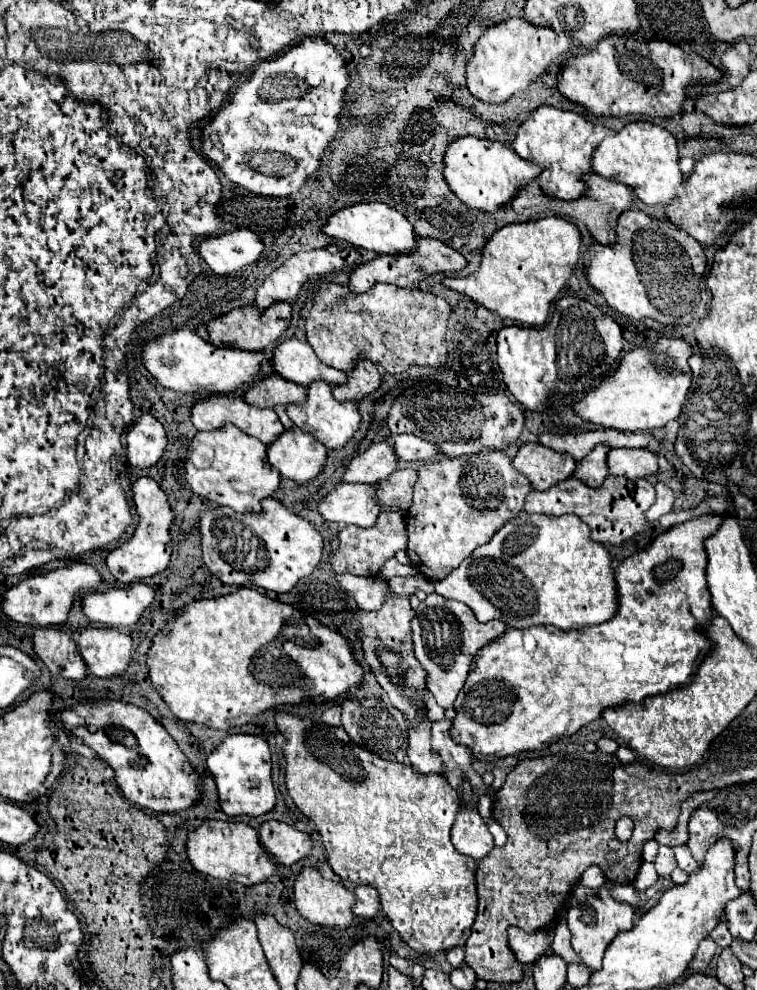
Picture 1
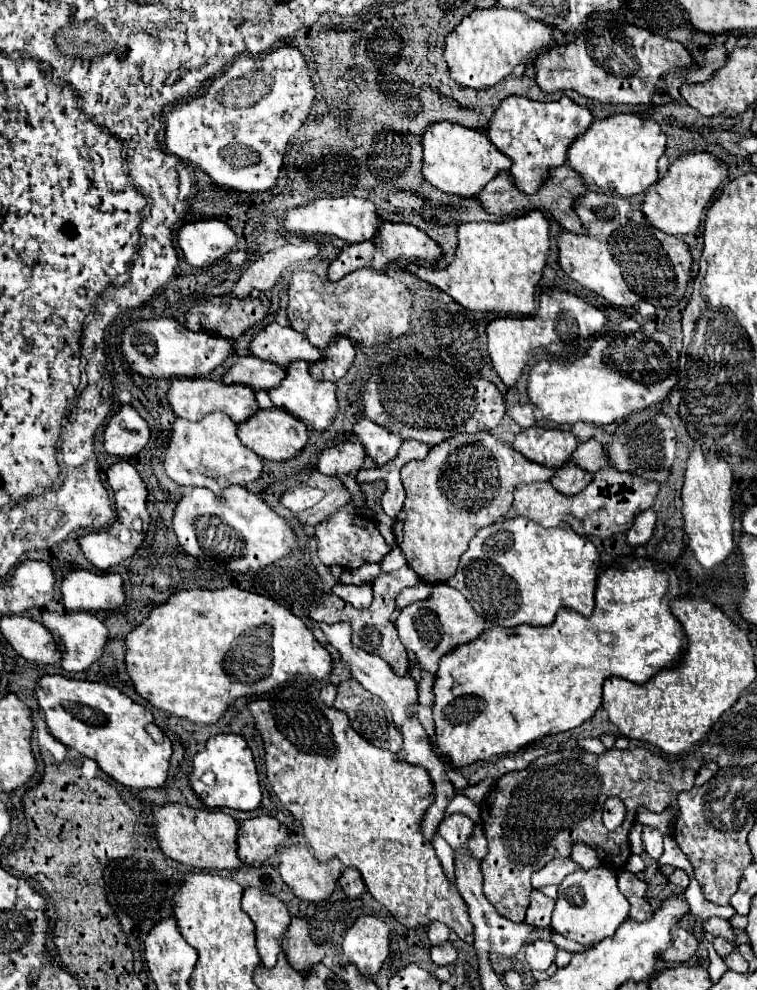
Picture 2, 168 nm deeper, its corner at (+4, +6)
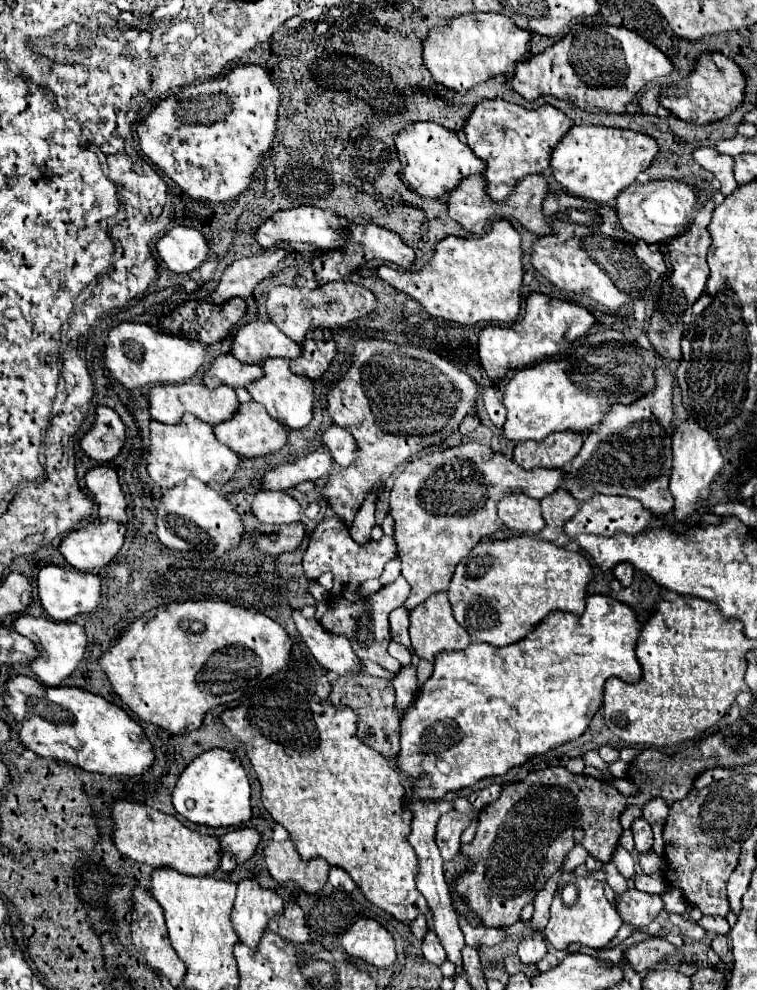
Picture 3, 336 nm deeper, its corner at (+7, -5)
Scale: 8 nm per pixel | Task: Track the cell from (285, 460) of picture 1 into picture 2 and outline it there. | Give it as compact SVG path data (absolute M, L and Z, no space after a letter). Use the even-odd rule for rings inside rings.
M276 407L260 409L258 413L254 413L254 417L250 417L250 421L244 421L242 425L238 425L238 437L248 449L252 449L262 459L270 459L270 461L292 459L308 445L306 425L294 419L284 409L276 409Z

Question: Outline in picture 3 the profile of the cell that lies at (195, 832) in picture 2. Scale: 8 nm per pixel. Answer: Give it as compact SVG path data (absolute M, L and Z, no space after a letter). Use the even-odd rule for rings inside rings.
M115 802L113 804L115 832L113 840L117 848L143 864L153 868L171 868L185 876L213 876L221 860L221 842L215 836L199 834L183 826L175 816L163 814L159 810L135 804L135 802Z

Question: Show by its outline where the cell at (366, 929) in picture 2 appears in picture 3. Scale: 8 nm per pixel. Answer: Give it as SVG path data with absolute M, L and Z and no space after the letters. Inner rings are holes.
M357 920L341 940L351 958L359 958L375 968L389 968L395 962L395 942L391 934L375 920Z

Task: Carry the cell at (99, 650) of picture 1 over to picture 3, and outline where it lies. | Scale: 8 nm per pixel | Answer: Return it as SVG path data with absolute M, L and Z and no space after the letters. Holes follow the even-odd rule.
M21 616L13 622L13 628L27 636L29 640L35 642L39 648L39 658L29 664L29 668L39 676L39 680L47 686L59 686L65 678L69 678L79 662L85 656L87 648L87 634L85 628L75 624L75 622L55 622L55 620L45 620L45 618L33 618L33 616Z

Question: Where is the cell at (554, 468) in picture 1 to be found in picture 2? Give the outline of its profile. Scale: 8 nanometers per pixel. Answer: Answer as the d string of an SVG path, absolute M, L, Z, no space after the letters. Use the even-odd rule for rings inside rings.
M542 427L522 429L520 433L516 433L512 443L512 447L530 461L556 469L560 469L568 461L576 445L578 439L570 431L542 429Z

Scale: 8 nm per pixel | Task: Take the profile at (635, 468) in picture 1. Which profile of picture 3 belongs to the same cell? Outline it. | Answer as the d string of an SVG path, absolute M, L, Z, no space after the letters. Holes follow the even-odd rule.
M465 442L459 446L445 448L441 452L427 454L423 458L411 460L403 472L395 478L391 496L389 496L389 514L395 520L395 542L401 560L401 572L405 580L411 584L411 594L405 602L407 608L415 608L425 602L429 596L437 592L447 592L455 566L477 546L483 538L495 534L503 528L503 522L497 516L497 502L513 492L525 492L531 498L541 500L551 494L565 480L563 468L519 468L511 458L501 452L495 452L491 446L483 446L479 442Z

